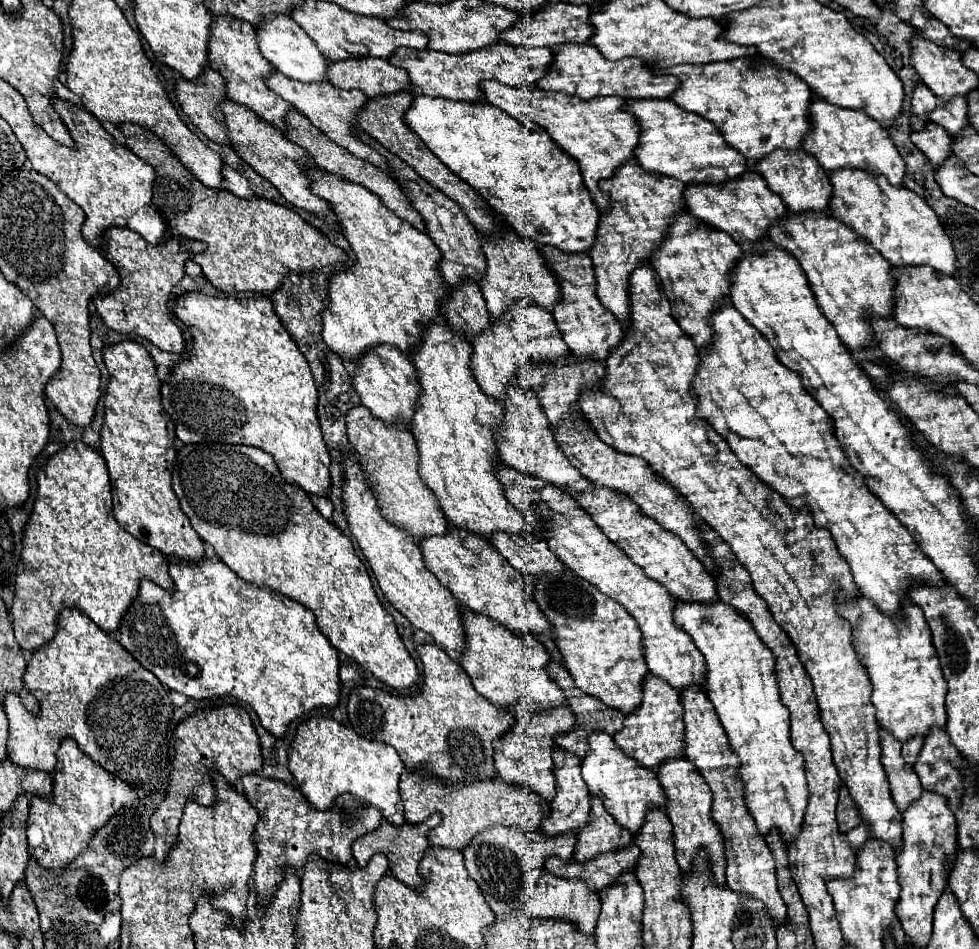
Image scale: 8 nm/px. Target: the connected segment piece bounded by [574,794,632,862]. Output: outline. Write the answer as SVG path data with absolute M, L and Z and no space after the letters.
M592 794L592 808L590 808L590 826L586 830L578 830L574 860L586 862L602 852L612 852L624 848L632 842L632 836L622 830L614 822L614 818L604 810L602 802Z

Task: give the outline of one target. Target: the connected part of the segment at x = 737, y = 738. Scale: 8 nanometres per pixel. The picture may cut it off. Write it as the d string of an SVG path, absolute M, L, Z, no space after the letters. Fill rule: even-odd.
M678 598L674 608L674 624L684 630L706 662L706 694L712 700L716 714L728 734L732 750L740 756L740 778L746 788L746 806L756 820L758 832L768 834L772 826L778 826L782 830L782 838L786 844L790 844L802 826L802 814L808 804L808 786L804 776L804 758L798 754L790 742L790 716L788 708L782 704L778 694L778 682L774 678L774 654L770 648L758 638L756 630L752 628L750 620L734 610L732 606L724 602L716 604L702 604L702 602L682 602Z

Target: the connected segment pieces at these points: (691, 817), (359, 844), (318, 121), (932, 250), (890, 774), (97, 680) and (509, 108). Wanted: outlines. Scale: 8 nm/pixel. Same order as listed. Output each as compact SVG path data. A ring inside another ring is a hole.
M676 756L676 758L666 758L658 770L658 780L664 788L666 794L666 814L672 822L672 836L674 836L674 848L676 848L676 860L682 868L682 872L690 870L690 864L698 850L708 850L710 856L710 866L712 866L712 878L718 886L726 886L724 882L724 868L726 868L726 858L724 858L724 840L710 818L710 806L712 806L712 794L710 788L706 786L704 778L698 776L696 768L692 762L686 760L686 756Z
M434 812L430 818L426 818L426 822L420 822L420 824L408 824L404 822L402 826L394 826L394 824L388 824L388 822L382 822L374 832L358 838L354 844L352 844L352 852L354 852L354 858L358 862L358 866L366 866L366 862L370 860L372 854L386 854L388 862L390 862L390 872L400 880L404 882L406 886L412 886L412 888L422 888L422 878L418 874L418 862L424 858L424 852L428 848L428 832L440 824L440 814Z
M272 70L272 74L266 76L264 80L268 84L268 88L272 92L278 92L290 106L294 106L296 110L300 110L302 114L306 114L306 118L316 126L320 128L330 140L334 140L338 146L344 146L346 150L350 150L352 154L356 154L358 158L364 158L368 162L372 162L374 166L382 168L382 170L388 170L386 166L386 158L380 156L376 150L372 150L370 146L362 144L356 136L354 136L354 122L356 122L356 114L360 112L360 108L366 104L366 96L360 92L360 90L342 90L342 88L336 88L332 86L330 82L310 82L310 84L304 84L304 82L298 82L294 78L286 78L284 74L280 74L278 70Z
M834 170L830 176L832 184L832 196L830 196L830 210L832 216L842 220L846 226L850 226L856 234L866 238L892 266L932 266L940 270L942 274L954 274L956 272L956 254L952 248L952 242L944 228L940 226L938 216L934 210L912 190L904 186L890 186L882 174L866 174L864 170Z
M880 728L880 744L882 744L882 764L886 770L886 778L890 782L892 800L894 804L904 810L912 802L916 802L922 794L922 786L918 776L914 774L912 766L906 766L904 758L900 756L900 742L894 742L886 730Z
M62 608L54 638L32 652L24 674L24 684L38 698L40 712L32 714L26 710L16 692L6 694L4 712L10 724L8 758L14 764L36 768L42 766L44 772L52 772L56 768L56 750L60 748L60 740L70 736L78 742L84 754L88 754L92 760L102 764L124 782L130 782L132 788L138 788L140 798L168 788L168 780L164 776L170 774L174 758L174 728L170 724L174 706L168 698L168 690L152 672L142 668L126 648L114 642L110 634L102 632L84 612L78 608Z
M482 80L480 90L486 98L486 102L502 108L508 116L512 116L518 122L530 120L538 126L542 126L550 138L570 156L576 158L584 184L590 190L598 210L608 210L610 198L606 192L598 188L598 180L610 178L616 168L630 160L634 156L634 150L638 146L640 126L632 114L628 114L624 106L624 98L618 96L598 96L590 100L574 98L570 94L562 92L546 92L540 88L528 88L528 86L504 86L496 80Z

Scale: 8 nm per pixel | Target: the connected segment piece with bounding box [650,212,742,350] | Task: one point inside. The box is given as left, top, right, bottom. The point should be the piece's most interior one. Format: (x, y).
(694, 263)

